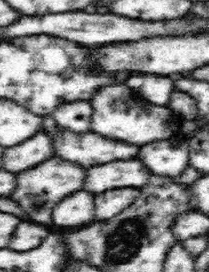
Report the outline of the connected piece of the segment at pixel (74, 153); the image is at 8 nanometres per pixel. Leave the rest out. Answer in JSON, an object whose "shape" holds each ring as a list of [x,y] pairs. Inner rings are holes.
{"shape":[[[51,115],[44,118],[44,128],[54,138],[52,149],[56,152],[55,157],[76,162],[82,168],[90,168],[96,164],[112,162],[112,160],[128,160],[128,158],[134,158],[138,152],[138,146],[108,140],[94,132],[74,134],[74,132],[62,130],[52,120]]]}

